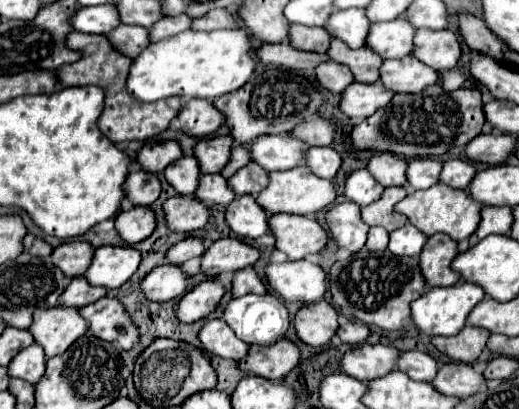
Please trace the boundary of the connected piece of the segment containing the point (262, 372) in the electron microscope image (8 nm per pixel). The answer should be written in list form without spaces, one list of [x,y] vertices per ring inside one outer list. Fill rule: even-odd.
[[[281,339],[267,347],[251,345],[249,353],[241,361],[237,361],[237,365],[249,375],[265,379],[283,379],[299,363],[299,357],[301,355],[297,345],[287,339]]]

